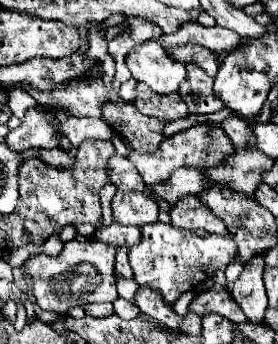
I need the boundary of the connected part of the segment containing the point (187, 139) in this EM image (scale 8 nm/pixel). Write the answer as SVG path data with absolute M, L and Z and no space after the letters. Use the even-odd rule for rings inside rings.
M207 122L207 124L195 124L183 132L177 132L169 138L165 138L161 142L161 146L157 148L157 152L153 154L139 154L133 152L129 154L129 160L135 164L135 168L139 170L141 178L145 180L145 184L159 184L169 180L169 176L173 174L175 168L181 166L193 166L193 168L213 168L215 164L221 164L221 160L227 160L229 156L233 156L237 150L233 146L233 142L229 140L229 136L225 134L225 130L219 124Z

